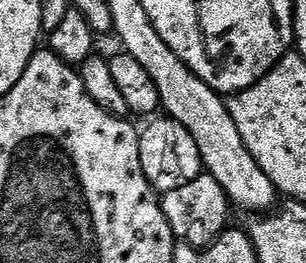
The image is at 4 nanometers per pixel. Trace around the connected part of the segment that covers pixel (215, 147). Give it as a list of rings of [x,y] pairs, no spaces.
[[[179,62],[160,64],[154,68],[152,77],[158,86],[158,94],[163,111],[173,120],[177,120],[194,138],[204,163],[203,171],[212,176],[222,186],[229,201],[240,208],[249,208],[252,212],[264,212],[278,199],[274,182],[254,162],[254,154],[246,150],[246,142],[242,142],[242,134],[238,134],[238,126],[234,126],[234,118],[230,118],[225,97],[215,92],[202,78],[198,78],[187,66]]]

